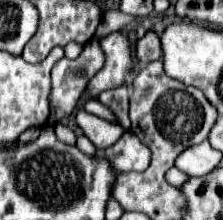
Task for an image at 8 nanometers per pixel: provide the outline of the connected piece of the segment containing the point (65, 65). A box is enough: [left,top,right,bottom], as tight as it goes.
[51,40,103,120]

